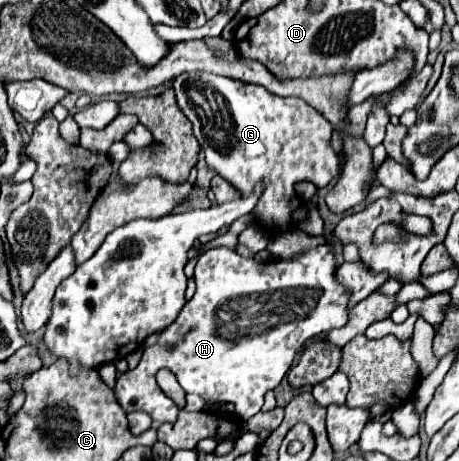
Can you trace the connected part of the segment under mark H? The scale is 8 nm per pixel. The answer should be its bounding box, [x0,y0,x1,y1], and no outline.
[114,243,350,423]

